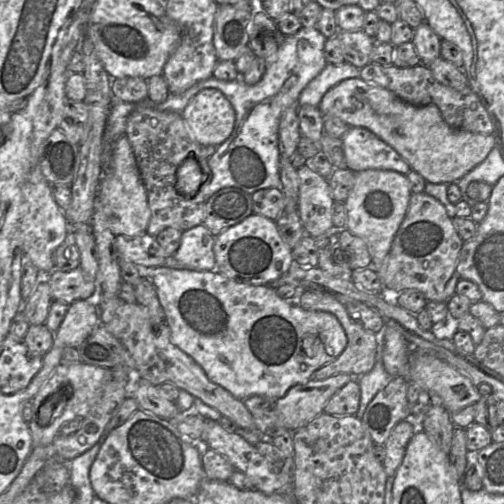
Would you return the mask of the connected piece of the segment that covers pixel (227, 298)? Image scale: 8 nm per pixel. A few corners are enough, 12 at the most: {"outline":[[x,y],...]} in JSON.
{"outline":[[217,270],[145,272],[171,341],[237,399],[347,345],[333,314]]}

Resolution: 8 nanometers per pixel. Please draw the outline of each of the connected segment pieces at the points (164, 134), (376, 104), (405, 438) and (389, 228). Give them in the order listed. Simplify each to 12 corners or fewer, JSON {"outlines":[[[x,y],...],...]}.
{"outlines":[[[138,106],[127,136],[147,191],[147,233],[204,223],[206,188],[176,171],[202,145],[180,113]],[[360,77],[318,108],[372,131],[431,183],[456,183],[495,146]],[[399,422],[384,443],[383,468],[394,477],[414,435],[413,425]],[[355,172],[346,228],[365,240],[376,273],[407,213],[409,182]]]}

